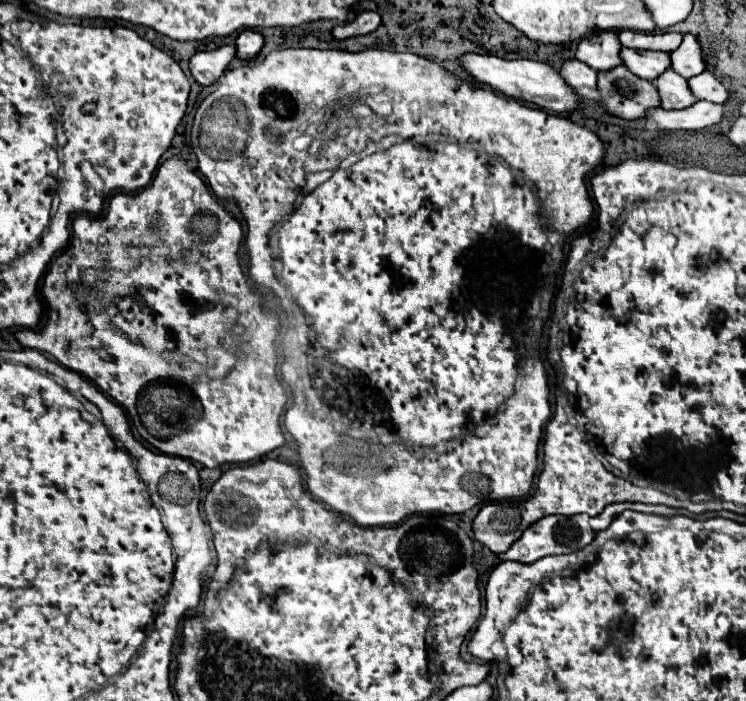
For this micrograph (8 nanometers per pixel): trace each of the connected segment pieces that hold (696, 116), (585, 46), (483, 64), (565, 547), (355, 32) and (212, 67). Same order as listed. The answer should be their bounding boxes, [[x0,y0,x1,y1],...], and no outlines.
[[645,102,723,130],[575,32,621,70],[457,52,577,112],[499,514,595,564],[333,12,381,40],[189,46,235,86]]

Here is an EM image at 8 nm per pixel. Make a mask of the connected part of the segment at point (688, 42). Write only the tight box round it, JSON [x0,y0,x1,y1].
[669,34,705,78]

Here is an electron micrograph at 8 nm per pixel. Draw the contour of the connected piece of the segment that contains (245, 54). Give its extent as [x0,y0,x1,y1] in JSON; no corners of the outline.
[237,30,263,60]

